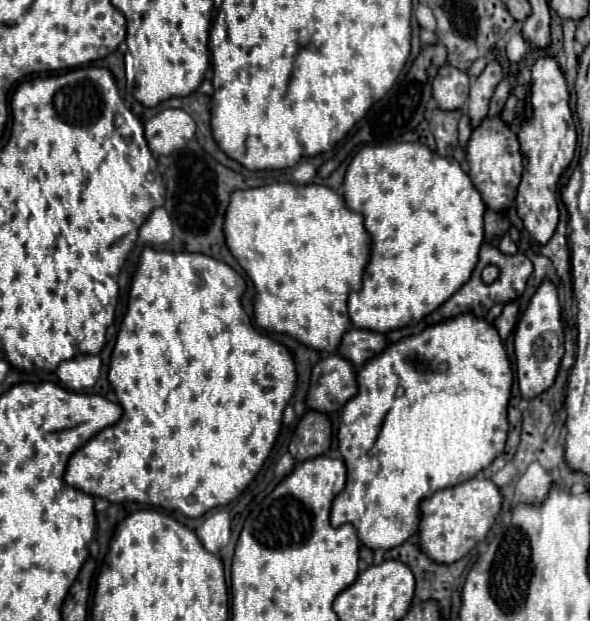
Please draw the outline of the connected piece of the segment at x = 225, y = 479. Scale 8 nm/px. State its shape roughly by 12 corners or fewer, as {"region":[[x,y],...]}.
{"region":[[146,247],[64,481],[202,517],[296,389],[224,261]]}

